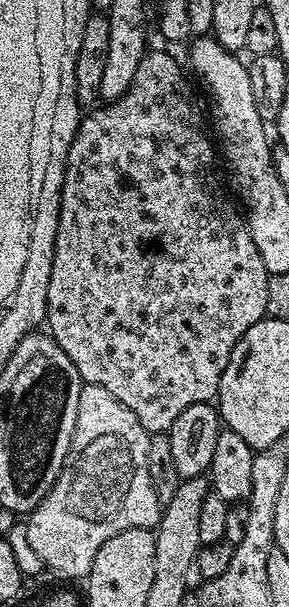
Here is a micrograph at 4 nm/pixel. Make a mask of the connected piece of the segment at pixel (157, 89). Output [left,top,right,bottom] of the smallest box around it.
[45,49,269,433]

